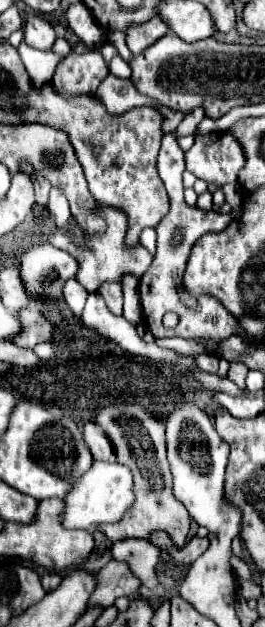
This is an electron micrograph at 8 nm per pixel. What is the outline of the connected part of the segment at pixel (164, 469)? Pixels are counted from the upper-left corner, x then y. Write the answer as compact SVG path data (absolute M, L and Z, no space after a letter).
M122 400L110 406L104 406L96 412L94 422L102 426L110 442L114 444L116 452L116 462L122 466L128 466L134 476L134 504L126 516L118 524L102 524L96 526L100 532L108 536L108 540L118 542L124 538L144 538L152 532L166 532L174 546L184 546L188 540L190 532L190 516L184 508L182 502L178 502L172 496L172 476L168 470L168 460L166 460L166 442L164 442L164 424L162 418L156 416L152 410L142 406L140 402L130 402Z

